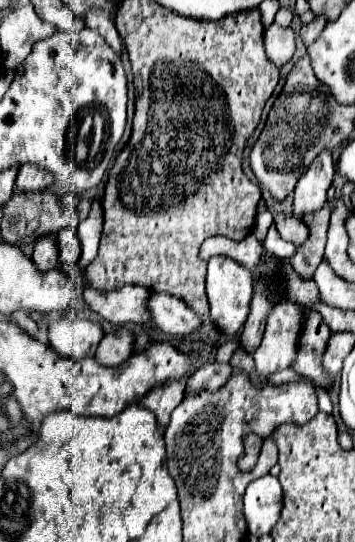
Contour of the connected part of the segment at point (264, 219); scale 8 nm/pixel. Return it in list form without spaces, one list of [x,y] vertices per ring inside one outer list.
[[[263,212],[257,215],[252,233],[258,237],[258,241],[262,243],[266,237],[266,231],[273,224],[273,216],[270,212]]]

